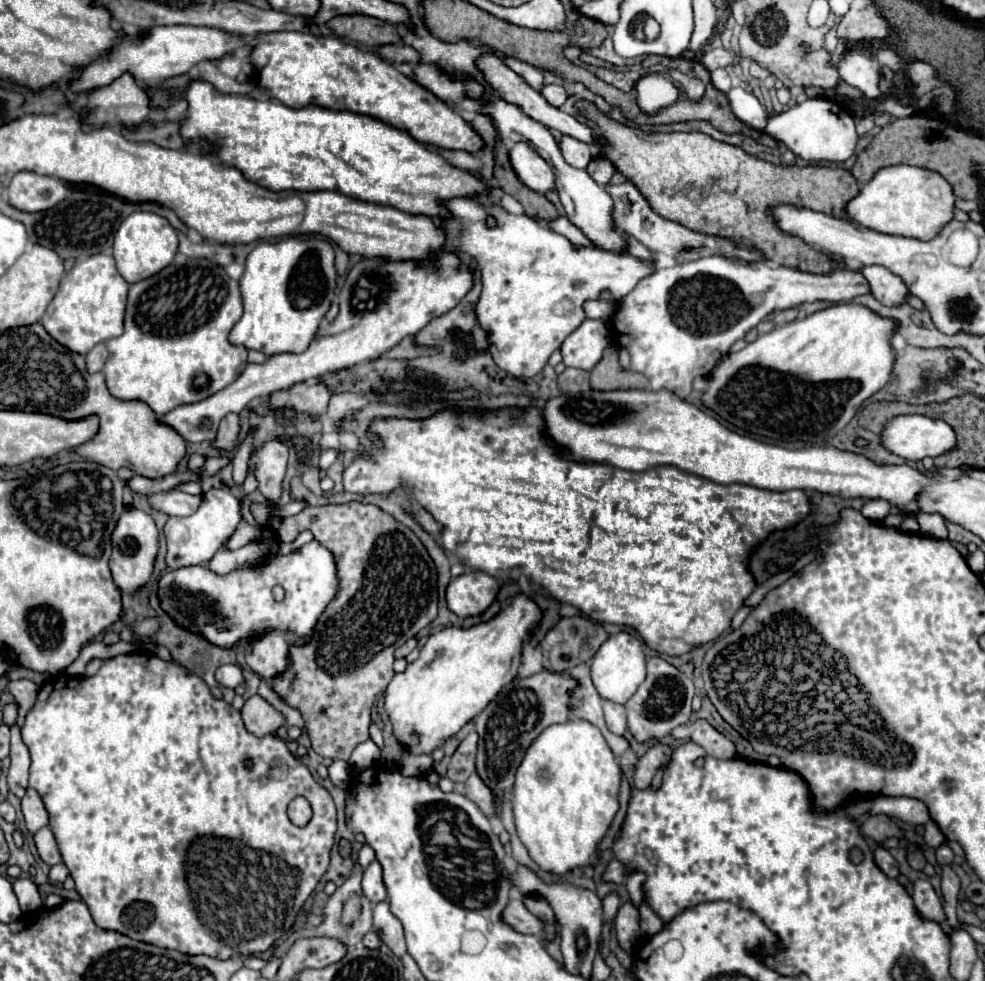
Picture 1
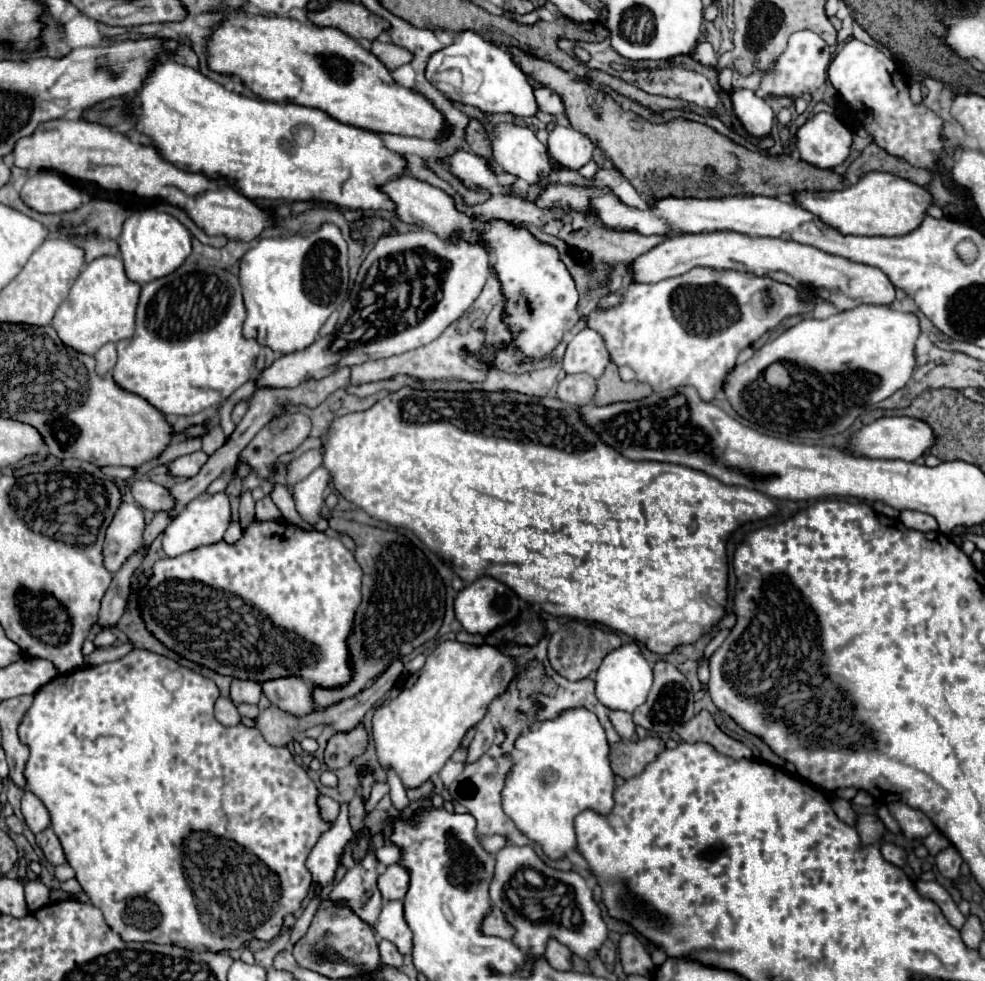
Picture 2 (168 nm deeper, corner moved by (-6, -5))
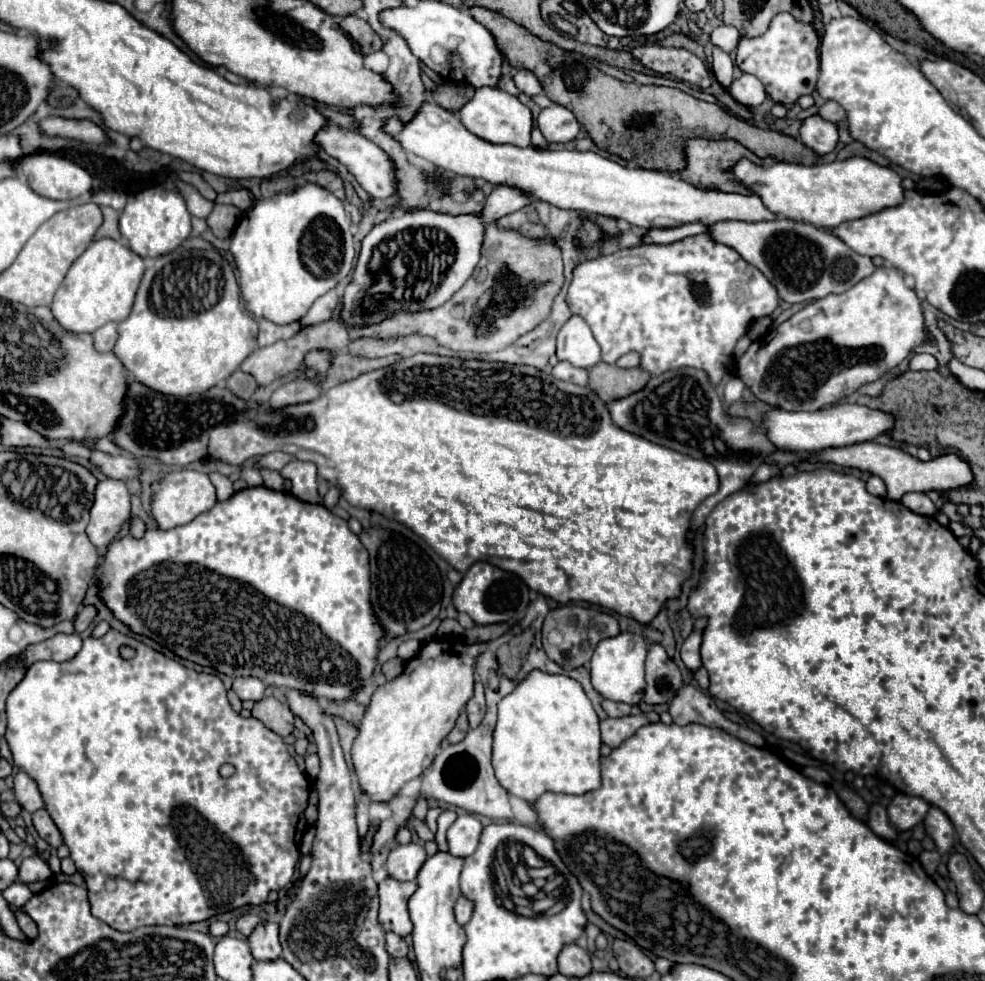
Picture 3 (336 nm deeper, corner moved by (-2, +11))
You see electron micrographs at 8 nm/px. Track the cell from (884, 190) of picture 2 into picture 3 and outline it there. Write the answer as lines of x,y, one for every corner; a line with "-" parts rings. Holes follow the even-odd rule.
861,156
811,166
793,162
771,162
769,166
759,166
741,158
733,164
733,178
749,188
751,194
757,194
773,214
789,220
811,222
819,228
835,228
841,222
875,214
883,208
897,206
903,200
901,178
893,170

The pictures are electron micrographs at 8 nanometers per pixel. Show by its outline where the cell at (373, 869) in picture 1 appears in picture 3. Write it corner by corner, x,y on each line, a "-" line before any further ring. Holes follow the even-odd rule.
411,842
411,844
397,844
387,858
387,870
389,876
395,880
415,880
417,872
421,870
421,864
425,864
427,852
423,846

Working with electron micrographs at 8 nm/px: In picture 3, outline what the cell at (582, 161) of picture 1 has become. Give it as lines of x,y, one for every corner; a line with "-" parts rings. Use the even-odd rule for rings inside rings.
551,104
537,116
537,126
547,142
569,142
579,134
579,122
571,110

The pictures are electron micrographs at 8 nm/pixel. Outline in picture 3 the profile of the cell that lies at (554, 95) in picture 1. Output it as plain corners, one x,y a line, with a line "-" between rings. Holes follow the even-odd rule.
517,70
517,74
513,76
513,80
515,80
515,86
519,88
519,92
525,92
527,96
535,96
535,94
543,92
539,80
529,70

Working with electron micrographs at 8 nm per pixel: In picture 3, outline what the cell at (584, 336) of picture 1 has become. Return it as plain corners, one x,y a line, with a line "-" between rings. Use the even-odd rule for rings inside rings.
571,316
557,334
557,358
577,368
591,368
601,360
599,344
581,316

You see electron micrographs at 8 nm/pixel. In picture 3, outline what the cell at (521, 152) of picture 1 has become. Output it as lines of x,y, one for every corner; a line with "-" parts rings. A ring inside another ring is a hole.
481,86
475,90
473,98
465,102
457,112
461,124
473,132
475,136
493,142
493,144
513,144
513,146
529,146
531,144
531,112
527,106
519,102
517,96
497,88
497,86

